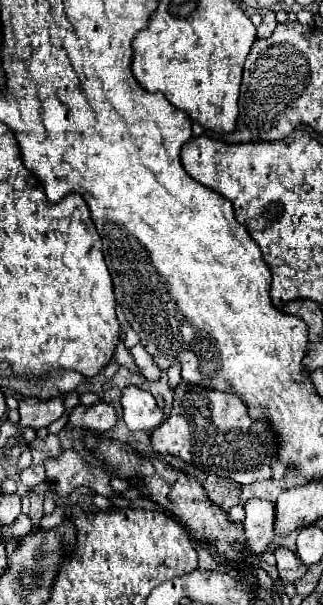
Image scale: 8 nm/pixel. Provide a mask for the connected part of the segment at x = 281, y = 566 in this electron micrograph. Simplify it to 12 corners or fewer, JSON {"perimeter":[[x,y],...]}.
{"perimeter":[[288,548],[276,550],[280,580],[294,582],[306,566]]}

